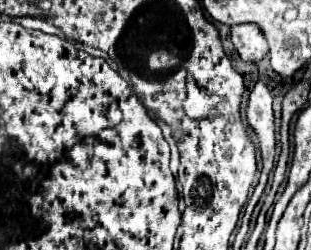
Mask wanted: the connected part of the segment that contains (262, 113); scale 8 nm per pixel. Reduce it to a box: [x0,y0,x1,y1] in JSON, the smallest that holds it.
[247,81,277,197]

